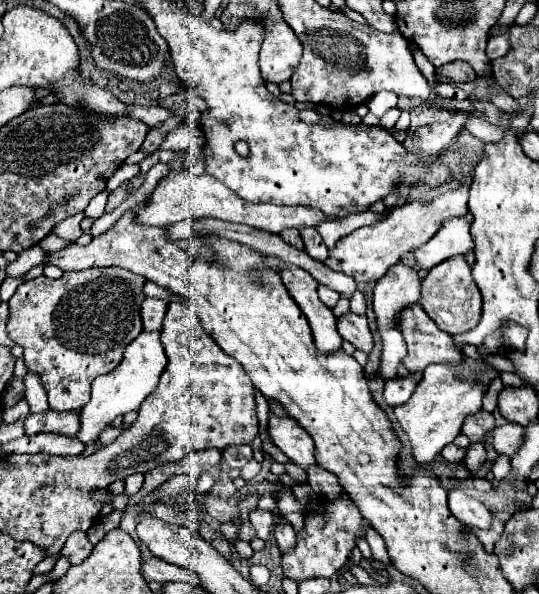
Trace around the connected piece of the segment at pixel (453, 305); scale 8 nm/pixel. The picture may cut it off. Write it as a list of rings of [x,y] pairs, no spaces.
[[[452,257],[436,265],[436,269],[428,271],[426,279],[422,279],[420,305],[434,319],[434,323],[450,335],[470,331],[478,325],[480,311],[482,311],[482,297],[470,275],[470,265],[466,263],[464,257]]]

